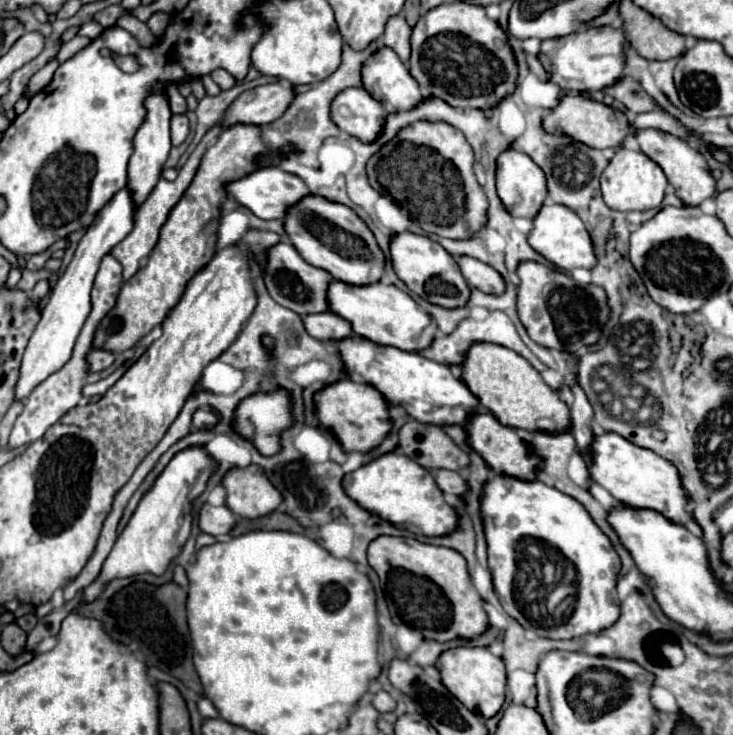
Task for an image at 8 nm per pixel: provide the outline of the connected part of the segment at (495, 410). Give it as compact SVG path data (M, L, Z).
M492 343L472 345L464 361L462 381L480 399L480 405L488 409L502 425L514 429L538 431L538 421L548 417L556 423L558 431L570 429L570 409L560 399L558 391L546 385L542 375L522 355L506 347L492 345Z

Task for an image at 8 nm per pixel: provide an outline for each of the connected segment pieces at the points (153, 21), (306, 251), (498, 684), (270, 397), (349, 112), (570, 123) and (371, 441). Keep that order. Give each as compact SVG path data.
M156 13L147 21L147 25L156 37L161 37L170 21L168 13Z
M308 195L288 209L284 227L290 243L314 267L326 269L334 279L348 285L370 285L384 273L384 253L368 225L346 205L330 203L320 195Z
M458 647L444 651L440 657L440 677L446 689L466 705L466 709L490 719L506 699L506 667L504 661L492 655L486 647Z
M278 387L272 391L258 391L254 395L244 397L238 407L234 409L234 421L232 427L234 431L250 441L260 455L276 455L282 445L280 445L280 433L290 429L294 425L294 415L292 415L292 395L290 391Z
M360 87L344 89L332 101L332 121L348 135L364 143L376 141L386 123L388 111Z
M566 95L560 101L560 105L556 109L552 109L544 117L544 123L542 125L550 133L560 131L564 135L574 137L580 143L586 143L588 147L594 147L594 149L608 149L608 147L616 149L632 133L632 125L628 121L628 115L626 113L614 111L612 107L608 107L604 103L598 103L598 101L588 99L588 97L582 97L582 95Z
M340 379L338 383L328 385L320 393L316 393L314 403L316 403L322 425L338 437L338 441L346 453L350 453L350 451L368 453L368 451L376 449L388 437L388 433L392 429L390 407L386 403L386 397L376 387L370 387L368 383Z

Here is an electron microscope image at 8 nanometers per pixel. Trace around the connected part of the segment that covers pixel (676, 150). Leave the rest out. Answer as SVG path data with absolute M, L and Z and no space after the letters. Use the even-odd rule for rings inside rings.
M640 129L636 133L636 141L640 145L640 149L662 167L668 183L676 189L676 195L682 199L684 205L700 205L702 201L710 199L716 193L716 179L712 177L706 157L694 149L692 145L688 145L684 139L674 137L670 133L664 131L656 131L656 129Z

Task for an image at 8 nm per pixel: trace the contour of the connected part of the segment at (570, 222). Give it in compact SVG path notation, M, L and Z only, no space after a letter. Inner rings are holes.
M546 203L540 209L540 213L534 217L534 229L528 237L528 243L532 245L534 251L538 251L542 257L546 257L550 263L564 271L572 271L576 267L592 269L596 265L594 245L582 219L572 209L558 203Z

